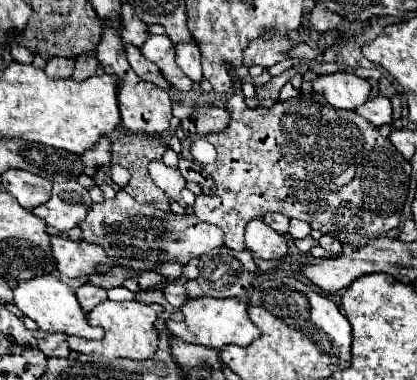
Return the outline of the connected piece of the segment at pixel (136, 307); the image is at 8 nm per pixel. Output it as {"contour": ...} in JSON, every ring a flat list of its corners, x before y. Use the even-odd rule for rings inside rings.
{"contour":[[105,300,99,306,95,306,89,314,87,320,91,326,101,326,105,330,103,340,83,340,75,336,67,336,67,344,71,350,79,354,95,354,101,358,133,358,133,360,145,360,151,358,157,350,157,330,155,330,155,320,163,312,163,306,159,304,141,304,141,302,113,302]]}

